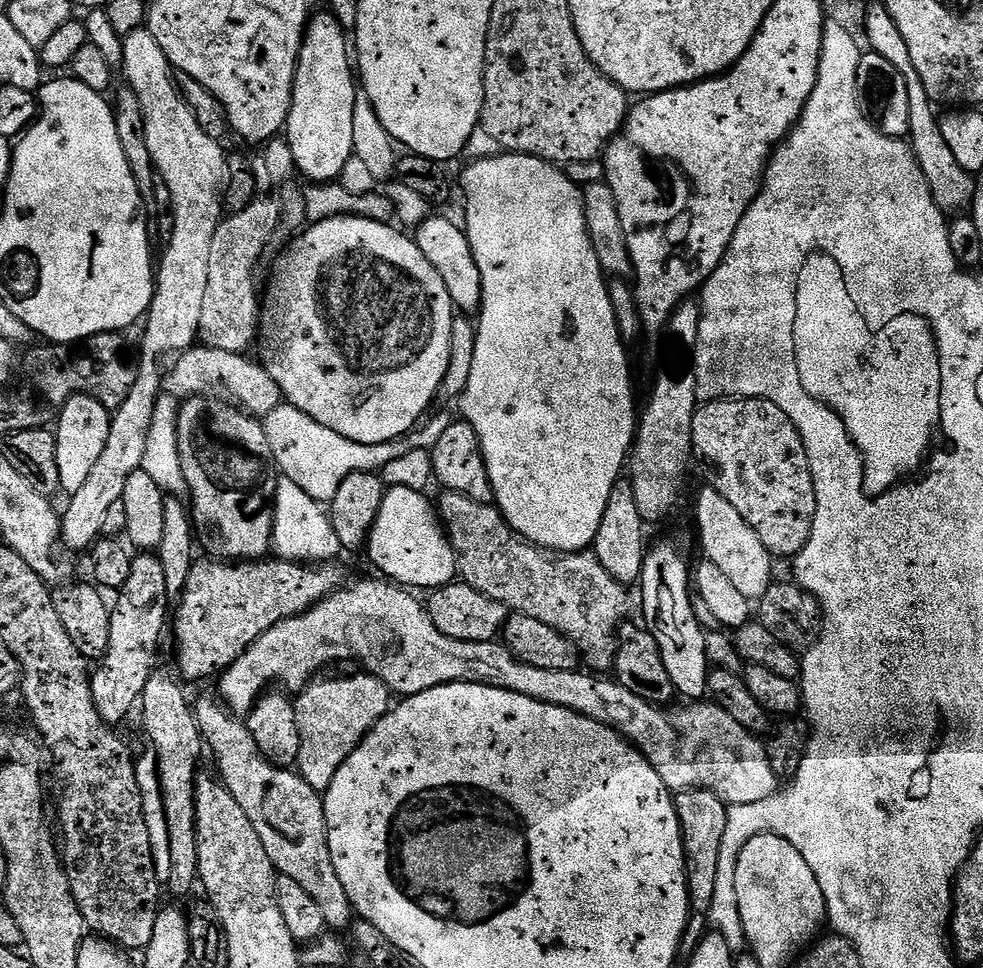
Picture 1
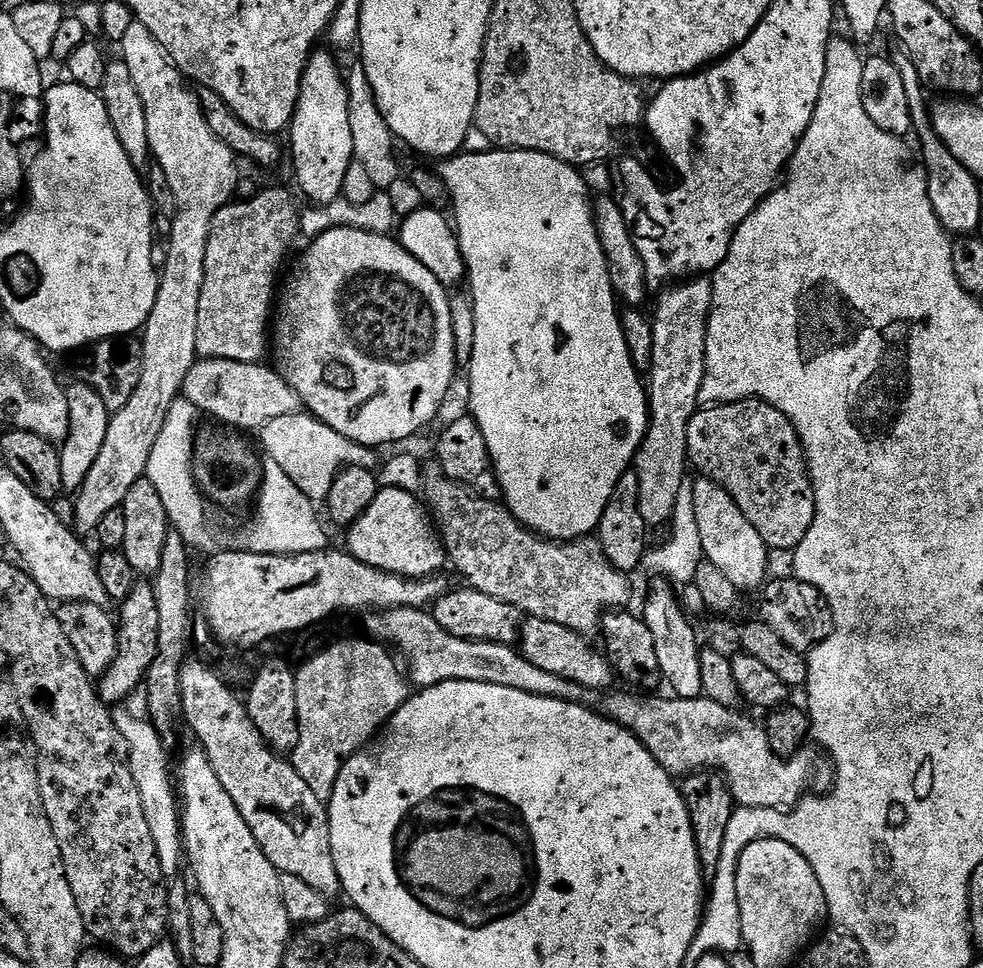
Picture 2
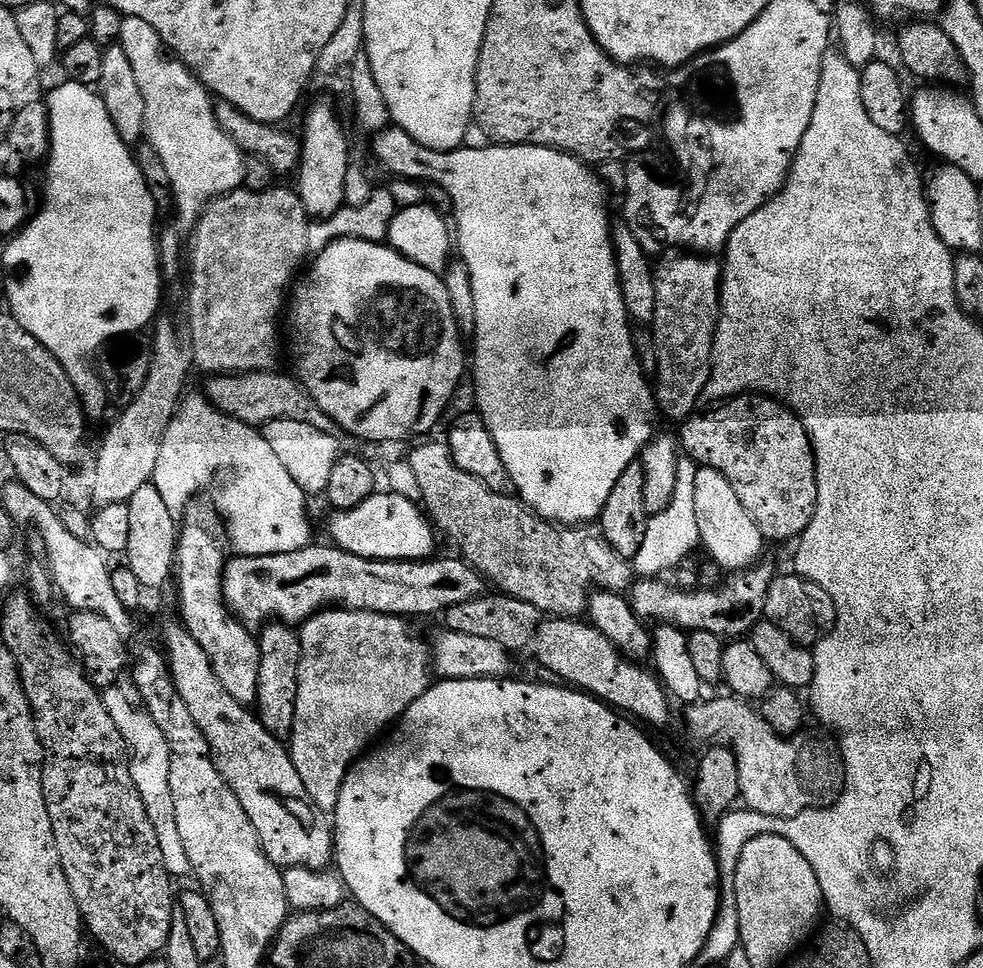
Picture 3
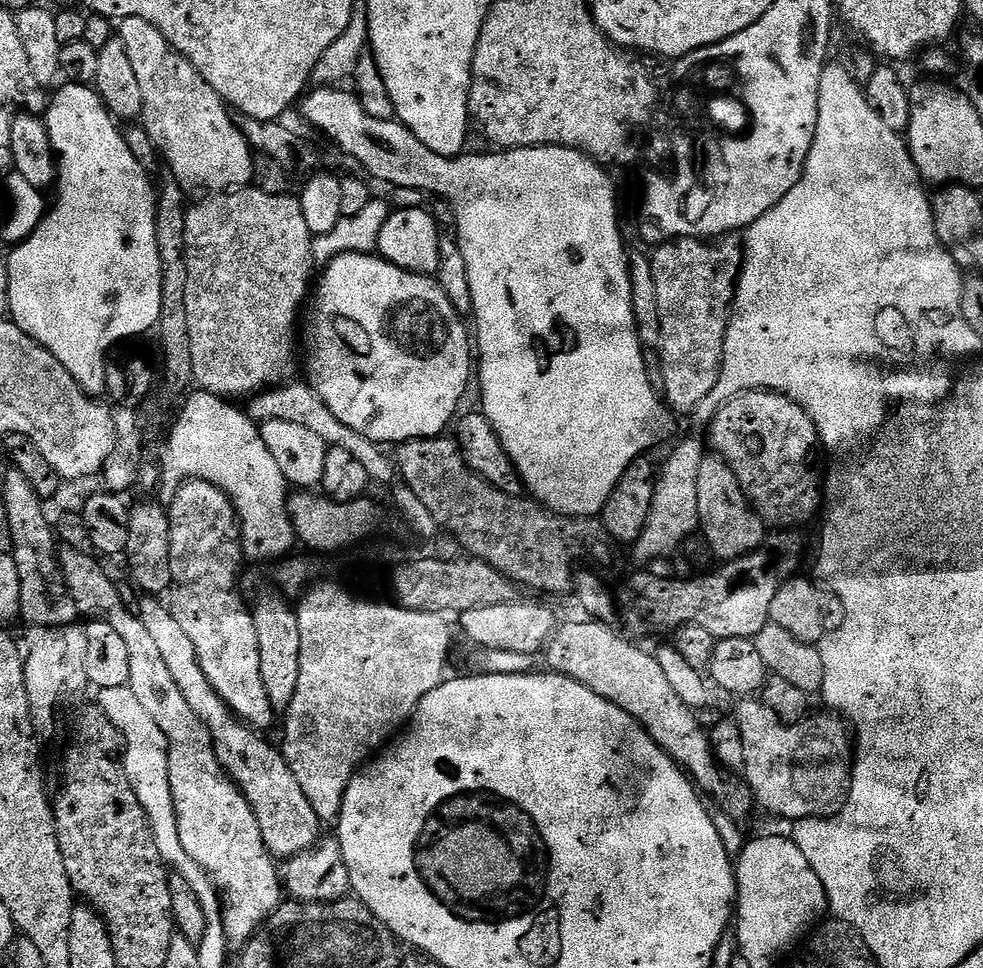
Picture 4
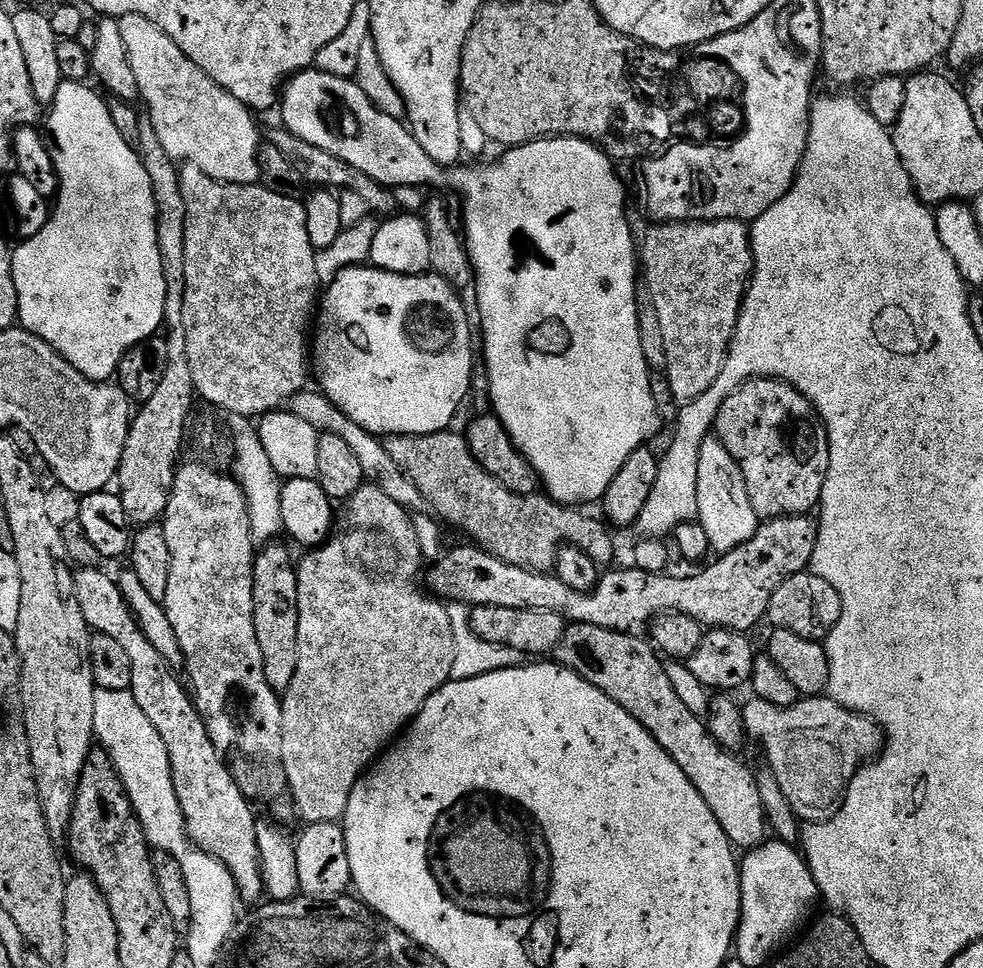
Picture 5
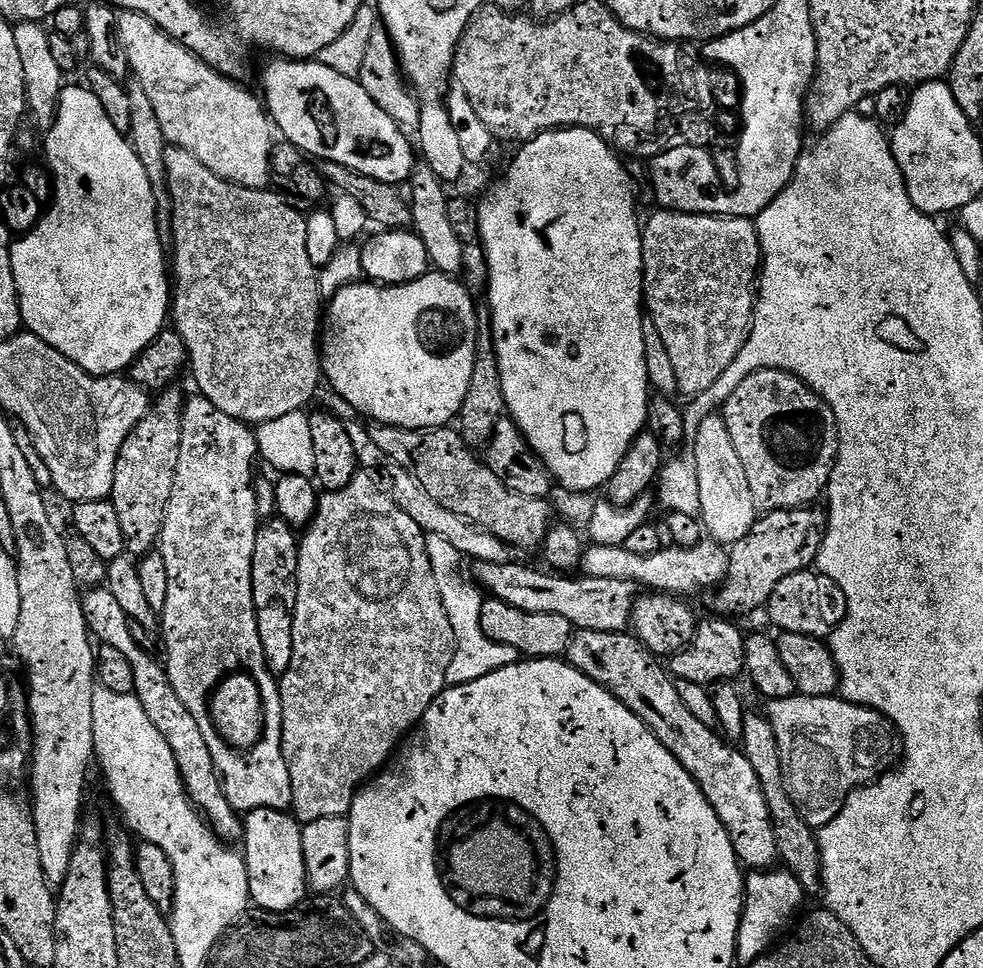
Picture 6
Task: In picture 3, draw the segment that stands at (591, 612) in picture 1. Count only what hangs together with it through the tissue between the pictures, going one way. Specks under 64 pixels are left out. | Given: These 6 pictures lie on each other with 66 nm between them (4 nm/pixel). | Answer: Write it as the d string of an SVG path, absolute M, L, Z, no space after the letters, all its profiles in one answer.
M447 443L420 444L412 453L407 453L406 459L410 470L414 470L422 508L429 521L443 539L445 536L460 551L457 552L459 559L479 572L491 587L493 584L497 593L513 596L552 618L580 618L587 613L588 597L594 590L624 594L631 589L634 573L630 561L613 550L599 527L591 523L565 526L542 519L525 508L515 495L490 490L478 482L478 478L466 474L466 470L458 470L450 458Z

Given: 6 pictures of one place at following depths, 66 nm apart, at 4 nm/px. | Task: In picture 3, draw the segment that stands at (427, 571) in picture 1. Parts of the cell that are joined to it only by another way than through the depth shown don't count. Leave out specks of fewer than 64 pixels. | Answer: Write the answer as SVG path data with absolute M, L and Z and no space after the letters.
M377 490L366 502L345 512L336 510L328 520L327 539L358 558L371 560L427 560L436 548L437 533L421 505L387 490Z

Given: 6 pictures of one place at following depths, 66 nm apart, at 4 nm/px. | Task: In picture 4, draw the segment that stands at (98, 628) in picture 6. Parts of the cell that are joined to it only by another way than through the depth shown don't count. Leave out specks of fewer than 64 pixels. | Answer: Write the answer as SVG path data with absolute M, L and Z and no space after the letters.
M65 547L60 553L60 570L64 574L64 581L76 603L76 611L81 617L101 620L114 626L114 630L118 630L118 634L124 639L126 651L130 654L130 678L127 687L134 694L134 698L138 698L138 702L146 709L146 714L154 718L154 726L158 726L158 730L166 734L170 794L174 798L174 810L178 818L178 838L182 838L182 847L186 849L186 854L190 854L190 858L194 858L194 862L212 878L223 909L226 940L233 945L236 943L237 946L243 946L255 936L259 928L272 917L272 913L282 903L281 869L262 838L262 830L258 830L258 818L254 818L254 810L250 810L250 804L240 793L240 787L230 779L218 762L208 727L202 722L202 718L198 718L198 714L194 714L194 710L190 710L186 697L182 694L182 690L178 690L178 685L175 684L174 677L165 665L146 626L142 626L139 616L130 614L122 604L117 581L112 581L104 573L103 566L95 559L100 561L95 555L80 553L78 549Z

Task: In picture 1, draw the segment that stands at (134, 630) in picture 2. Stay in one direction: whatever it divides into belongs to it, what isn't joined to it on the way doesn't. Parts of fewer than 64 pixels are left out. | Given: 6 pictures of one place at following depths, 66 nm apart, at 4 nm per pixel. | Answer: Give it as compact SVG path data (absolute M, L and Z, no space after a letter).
M136 554L131 557L131 562L130 576L115 593L116 604L114 600L110 608L110 646L104 659L99 661L97 668L100 669L91 673L94 706L98 706L98 714L109 726L120 726L139 705L152 669L157 667L160 639L164 632L166 636L166 625L170 620L170 597L159 555Z

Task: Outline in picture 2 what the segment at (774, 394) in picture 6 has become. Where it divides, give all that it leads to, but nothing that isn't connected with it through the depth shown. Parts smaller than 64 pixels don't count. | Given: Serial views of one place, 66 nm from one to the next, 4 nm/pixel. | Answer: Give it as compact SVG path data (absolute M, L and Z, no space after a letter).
M764 399L701 407L686 430L688 458L705 480L722 485L769 549L791 553L814 522L816 499L794 426Z

